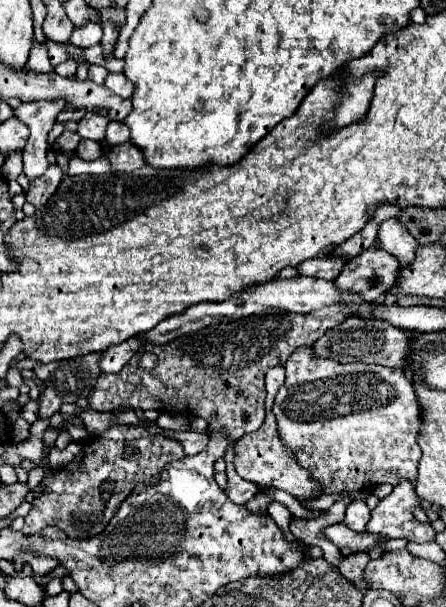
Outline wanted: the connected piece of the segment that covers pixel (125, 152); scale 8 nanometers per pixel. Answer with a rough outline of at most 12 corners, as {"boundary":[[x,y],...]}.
{"boundary":[[134,144],[114,146],[112,168],[132,172],[146,166]]}

